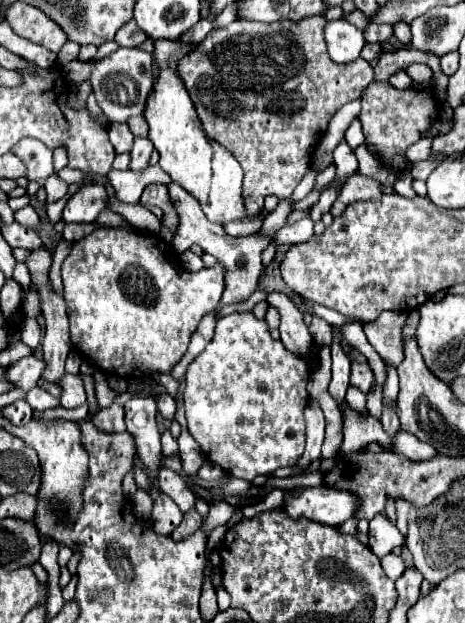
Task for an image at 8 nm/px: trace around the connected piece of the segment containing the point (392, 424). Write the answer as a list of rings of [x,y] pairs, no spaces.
[[[393,405],[383,407],[381,421],[383,421],[383,429],[387,429],[387,433],[397,433],[399,431],[399,417],[397,417],[397,411],[395,411]]]

